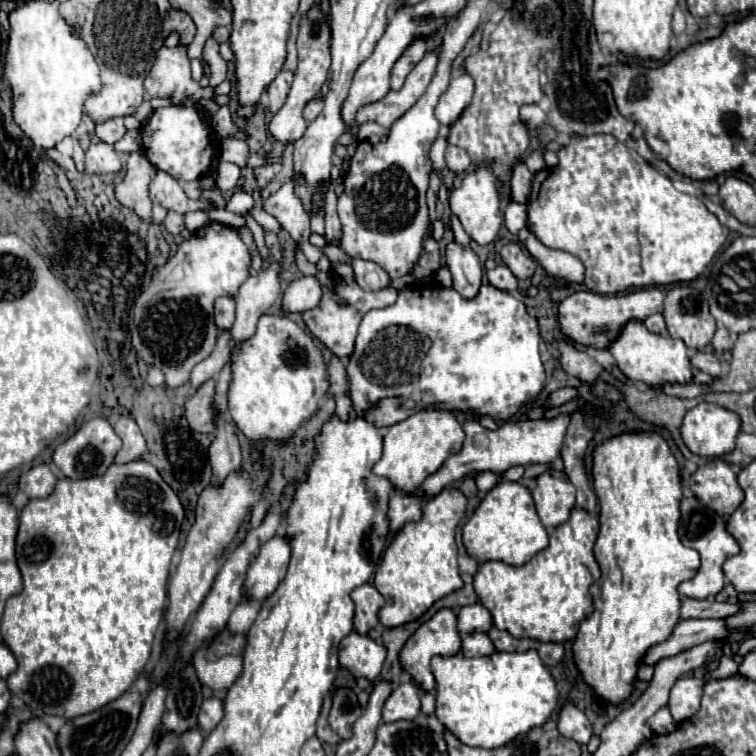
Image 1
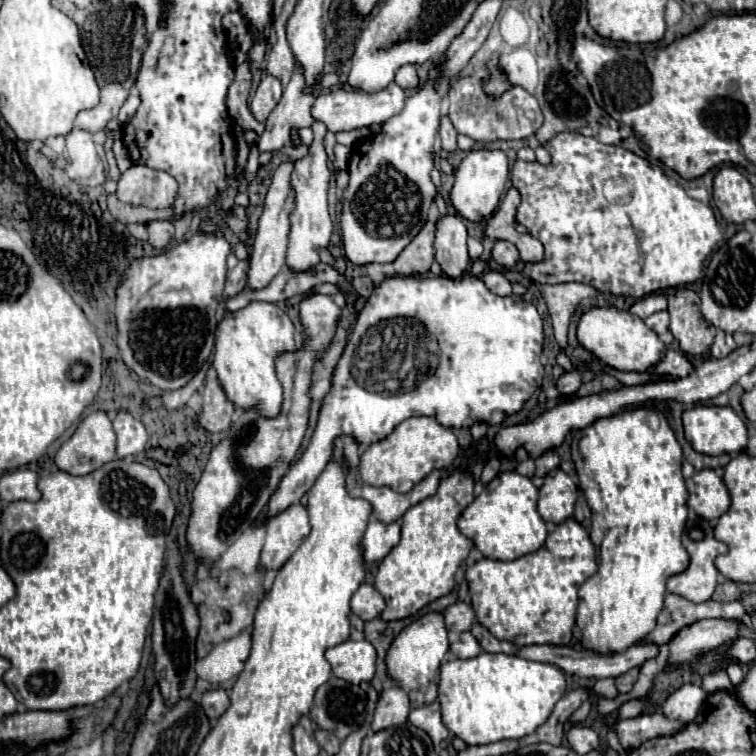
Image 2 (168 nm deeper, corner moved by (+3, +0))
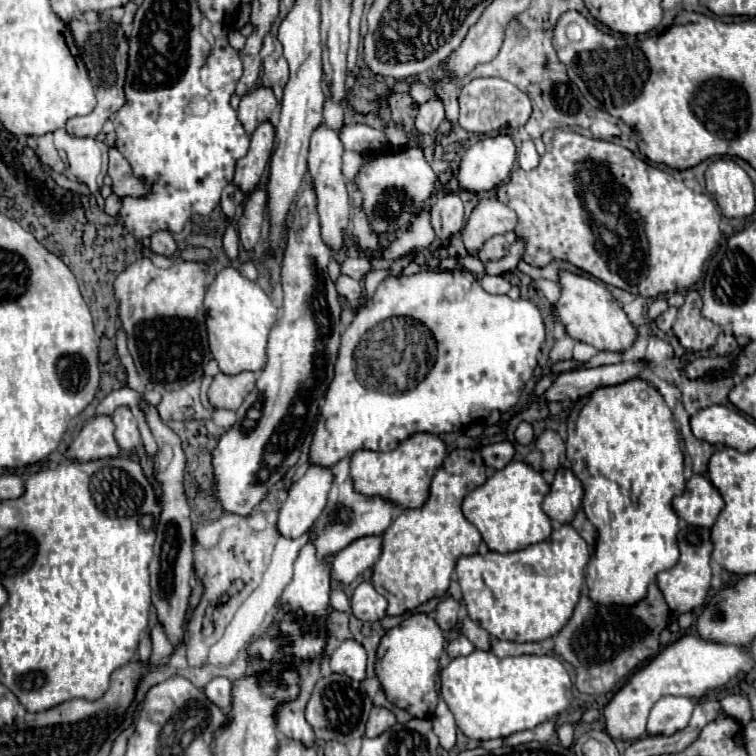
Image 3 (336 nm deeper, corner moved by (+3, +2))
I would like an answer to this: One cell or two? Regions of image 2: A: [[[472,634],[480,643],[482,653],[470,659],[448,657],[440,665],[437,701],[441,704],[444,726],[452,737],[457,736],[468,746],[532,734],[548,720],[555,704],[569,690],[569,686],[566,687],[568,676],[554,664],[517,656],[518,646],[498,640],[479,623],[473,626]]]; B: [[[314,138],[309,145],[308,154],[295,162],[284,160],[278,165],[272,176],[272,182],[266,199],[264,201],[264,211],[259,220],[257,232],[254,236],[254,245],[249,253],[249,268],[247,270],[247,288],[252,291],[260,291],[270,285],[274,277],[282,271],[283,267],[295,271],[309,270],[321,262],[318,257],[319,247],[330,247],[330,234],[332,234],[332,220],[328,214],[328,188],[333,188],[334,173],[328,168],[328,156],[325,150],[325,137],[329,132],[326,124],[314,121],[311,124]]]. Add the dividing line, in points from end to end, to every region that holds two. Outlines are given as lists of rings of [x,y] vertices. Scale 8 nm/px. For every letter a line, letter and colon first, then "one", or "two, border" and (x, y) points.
A: two, border (483, 651), (500, 652), (516, 655)
B: two, border (293, 162), (289, 184), (294, 196), (288, 217), (289, 231), (286, 245), (286, 265)

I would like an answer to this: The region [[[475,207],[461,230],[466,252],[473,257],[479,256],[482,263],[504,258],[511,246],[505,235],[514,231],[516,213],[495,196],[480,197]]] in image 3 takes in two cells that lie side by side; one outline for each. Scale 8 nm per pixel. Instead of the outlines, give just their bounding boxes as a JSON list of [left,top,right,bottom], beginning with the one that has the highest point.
[[461,196,517,257],[479,235,511,263]]

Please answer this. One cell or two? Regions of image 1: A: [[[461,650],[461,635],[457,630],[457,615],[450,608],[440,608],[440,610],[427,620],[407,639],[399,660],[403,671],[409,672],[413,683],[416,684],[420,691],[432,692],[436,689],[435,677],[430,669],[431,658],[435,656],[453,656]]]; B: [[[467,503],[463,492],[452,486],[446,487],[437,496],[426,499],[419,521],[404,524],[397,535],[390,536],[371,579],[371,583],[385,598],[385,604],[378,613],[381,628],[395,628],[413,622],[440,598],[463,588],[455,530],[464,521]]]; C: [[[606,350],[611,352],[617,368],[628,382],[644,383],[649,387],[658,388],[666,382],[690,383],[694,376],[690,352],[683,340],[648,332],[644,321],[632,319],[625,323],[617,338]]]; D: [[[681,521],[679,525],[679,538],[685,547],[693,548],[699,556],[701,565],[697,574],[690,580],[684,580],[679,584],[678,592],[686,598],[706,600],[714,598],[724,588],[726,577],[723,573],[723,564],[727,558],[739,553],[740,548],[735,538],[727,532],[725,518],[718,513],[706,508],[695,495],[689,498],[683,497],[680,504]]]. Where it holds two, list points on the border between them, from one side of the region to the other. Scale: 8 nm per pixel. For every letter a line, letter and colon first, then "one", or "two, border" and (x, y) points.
A: one
B: one
C: one
D: one

